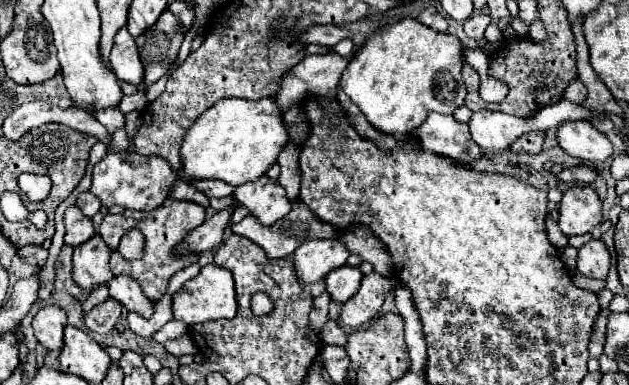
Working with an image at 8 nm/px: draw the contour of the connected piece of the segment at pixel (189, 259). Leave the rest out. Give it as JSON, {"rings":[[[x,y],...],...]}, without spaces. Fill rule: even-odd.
{"rings":[[[169,197],[169,201],[165,201],[165,205],[161,205],[161,209],[155,209],[153,213],[133,213],[133,211],[123,211],[121,215],[105,215],[103,223],[101,223],[101,237],[103,241],[109,245],[111,249],[111,271],[113,275],[129,275],[131,279],[135,279],[143,293],[151,299],[151,301],[159,301],[165,295],[167,289],[167,281],[173,273],[177,273],[181,269],[197,263],[199,255],[187,253],[183,257],[175,255],[175,251],[181,243],[181,239],[195,227],[199,227],[205,221],[205,207],[193,203],[193,201],[177,201],[173,197]],[[131,227],[137,227],[143,231],[145,235],[145,255],[139,261],[123,261],[123,257],[117,253],[117,245],[119,239],[123,237],[123,233]]]}

